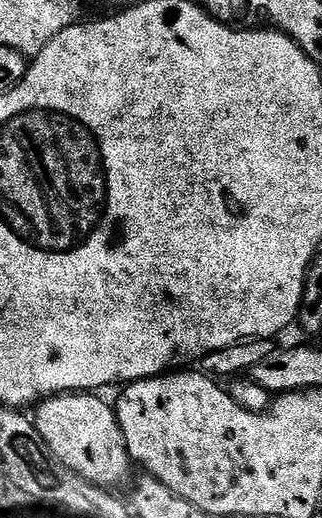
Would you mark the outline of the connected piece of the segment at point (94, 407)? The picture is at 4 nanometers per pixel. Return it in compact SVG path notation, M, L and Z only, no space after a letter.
M93 392L59 394L56 398L46 398L35 413L35 425L47 449L81 478L94 486L113 488L128 476L131 459L117 423L116 409L110 403L108 406L101 396Z

